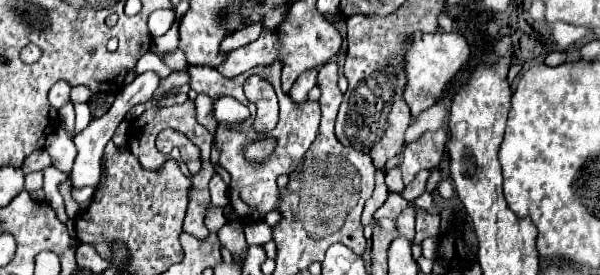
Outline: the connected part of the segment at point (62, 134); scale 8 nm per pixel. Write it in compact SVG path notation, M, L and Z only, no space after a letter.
M57 129L55 133L51 133L47 137L45 149L53 159L53 167L57 167L59 171L65 171L65 173L71 171L77 149L75 149L75 143L73 143L71 135L65 129Z

